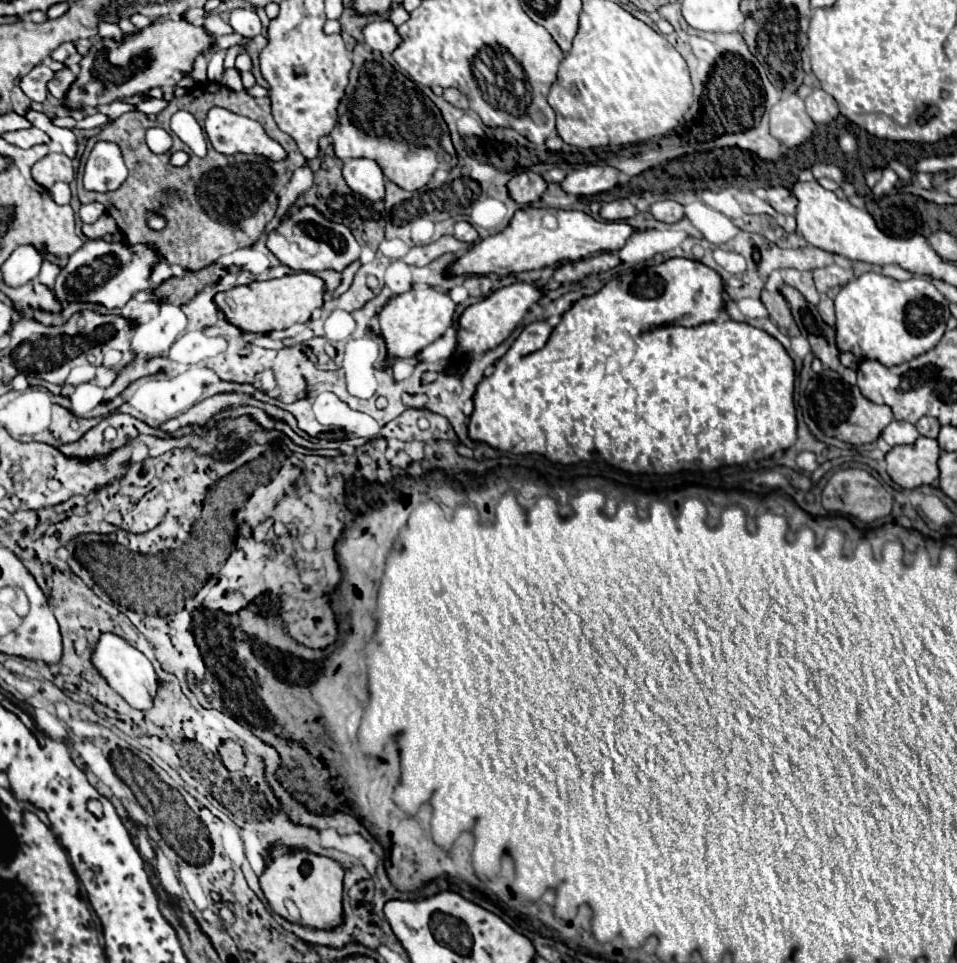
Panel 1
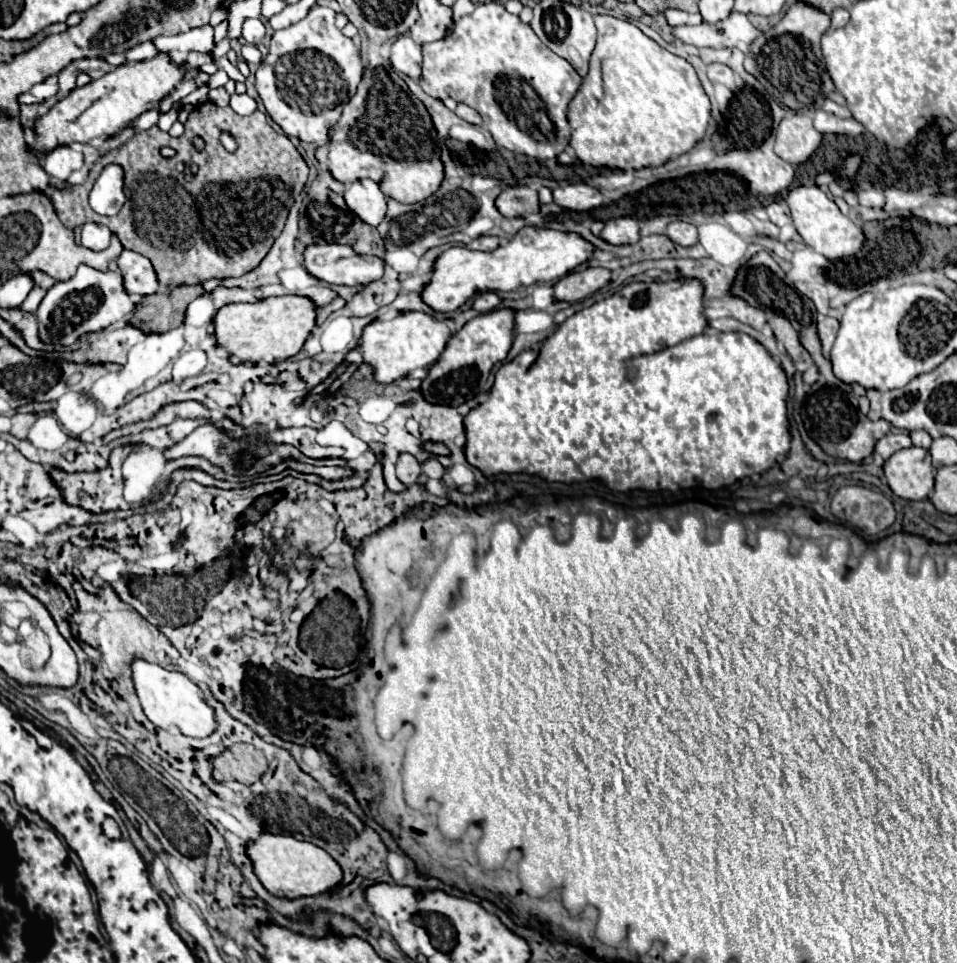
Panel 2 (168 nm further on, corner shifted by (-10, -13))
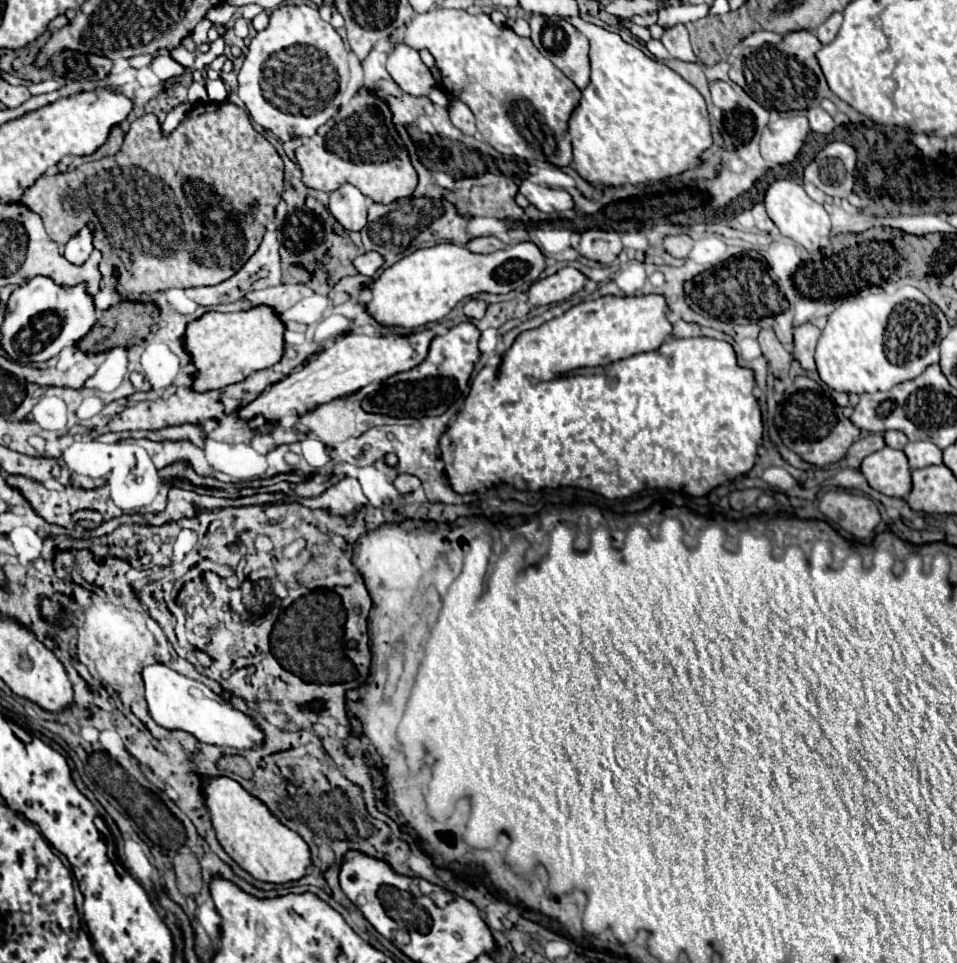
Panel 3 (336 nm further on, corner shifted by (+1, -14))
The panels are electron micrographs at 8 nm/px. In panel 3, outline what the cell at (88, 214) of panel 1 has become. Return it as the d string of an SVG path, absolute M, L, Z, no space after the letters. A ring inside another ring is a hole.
M87 224L81 232L77 232L67 244L65 244L65 258L75 264L75 266L81 266L83 262L87 262L89 254L93 252L93 246L91 246L91 224Z

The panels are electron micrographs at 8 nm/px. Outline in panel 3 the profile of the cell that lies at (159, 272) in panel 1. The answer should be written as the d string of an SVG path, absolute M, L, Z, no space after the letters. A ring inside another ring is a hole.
M103 288L99 294L95 294L93 296L93 304L95 304L95 310L97 312L103 312L103 310L107 310L111 304L115 304L119 300L119 294L117 294L117 290L115 288Z

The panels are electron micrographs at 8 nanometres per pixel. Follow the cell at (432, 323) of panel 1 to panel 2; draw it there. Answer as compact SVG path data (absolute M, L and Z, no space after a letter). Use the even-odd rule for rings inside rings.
M406 311L390 321L372 321L364 327L360 349L364 353L364 361L374 365L374 379L382 385L392 383L400 377L406 377L406 373L418 369L418 367L430 367L438 357L442 355L448 339L450 329L444 321L438 321L436 317L424 313L424 311Z

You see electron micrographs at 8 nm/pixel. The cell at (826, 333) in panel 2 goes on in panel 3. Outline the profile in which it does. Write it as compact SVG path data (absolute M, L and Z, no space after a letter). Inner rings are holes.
M803 324L799 328L795 328L793 332L793 348L791 348L791 356L795 360L799 360L803 370L815 370L815 360L813 360L813 352L817 346L821 330L813 324Z

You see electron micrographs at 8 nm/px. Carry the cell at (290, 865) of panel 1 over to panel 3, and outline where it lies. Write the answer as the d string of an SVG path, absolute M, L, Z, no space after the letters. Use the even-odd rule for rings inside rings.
M201 776L201 798L209 810L211 824L215 836L223 850L253 878L273 884L285 884L291 880L299 880L305 876L311 866L309 846L295 834L287 830L273 814L259 802L259 798L251 798L247 790L229 776Z

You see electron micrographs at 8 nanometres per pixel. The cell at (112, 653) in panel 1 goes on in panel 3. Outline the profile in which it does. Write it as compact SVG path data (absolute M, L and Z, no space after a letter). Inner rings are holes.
M163 664L147 666L143 670L143 682L145 682L145 698L147 698L149 714L159 726L169 730L181 728L191 732L199 742L215 744L215 746L231 746L235 750L255 750L263 746L265 734L263 730L259 730L253 718L241 710L235 710L227 700L223 700L203 682L191 680Z

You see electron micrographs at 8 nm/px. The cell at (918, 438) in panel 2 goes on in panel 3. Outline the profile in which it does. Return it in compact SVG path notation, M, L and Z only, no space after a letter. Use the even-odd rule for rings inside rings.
M885 432L883 438L885 438L885 444L887 444L889 448L903 450L903 446L907 444L907 436L905 436L903 432Z

